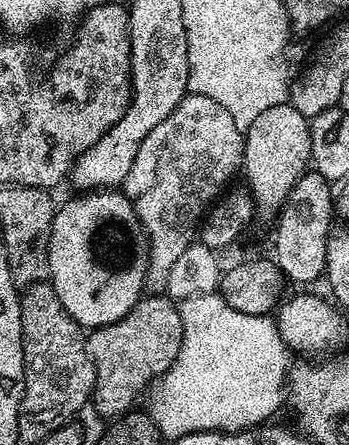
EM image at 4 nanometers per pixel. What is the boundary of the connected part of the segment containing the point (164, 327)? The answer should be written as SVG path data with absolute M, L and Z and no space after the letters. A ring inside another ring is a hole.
M165 295L142 296L118 321L98 325L88 334L89 358L96 369L92 404L105 419L130 412L133 405L169 369L183 339L181 310ZM146 388L146 389L145 389ZM145 389L145 390L144 390Z

